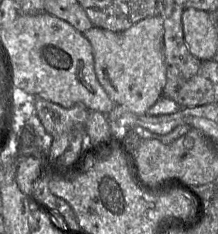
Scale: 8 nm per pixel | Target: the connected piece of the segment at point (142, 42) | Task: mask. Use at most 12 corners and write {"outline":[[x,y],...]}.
{"outline":[[162,18],[93,26],[97,79],[146,114],[166,84]]}

